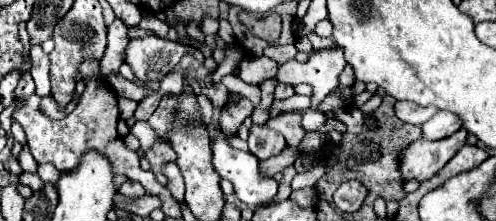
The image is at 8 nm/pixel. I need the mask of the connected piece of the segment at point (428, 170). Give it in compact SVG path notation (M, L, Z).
M461 128L449 138L435 142L419 138L411 142L407 148L401 148L397 156L401 180L403 182L411 178L417 182L429 180L457 154L457 150L465 144L465 140L467 140L467 132Z

